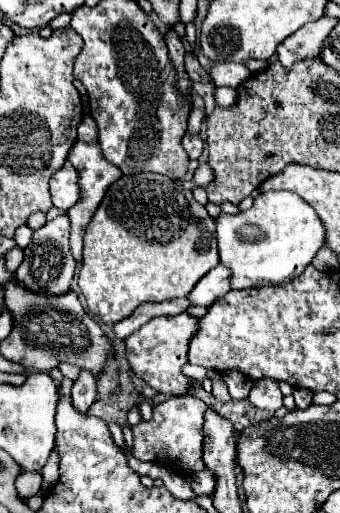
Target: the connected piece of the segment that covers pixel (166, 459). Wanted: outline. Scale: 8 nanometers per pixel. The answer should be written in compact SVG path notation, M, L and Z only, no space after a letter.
M182 395L182 397L172 397L160 405L154 407L154 417L148 423L138 423L132 427L134 433L134 451L132 455L140 461L154 461L158 465L164 465L166 469L180 473L184 477L204 471L204 461L202 461L202 425L204 425L204 411L206 403Z

